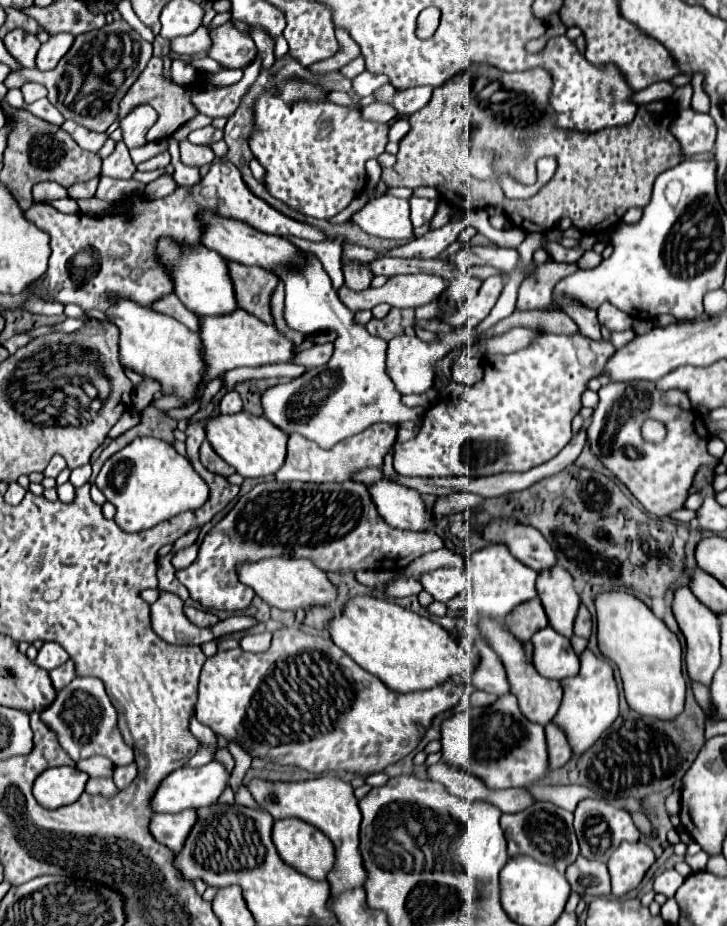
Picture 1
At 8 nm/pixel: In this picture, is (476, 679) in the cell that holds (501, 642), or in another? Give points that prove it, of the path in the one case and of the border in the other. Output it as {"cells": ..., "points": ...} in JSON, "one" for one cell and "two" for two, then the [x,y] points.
{"cells":"two","points":[[487,644],[497,653],[497,656],[499,656],[501,662],[503,663],[503,666],[505,667],[510,693]]}

